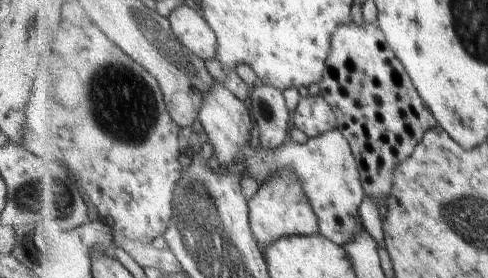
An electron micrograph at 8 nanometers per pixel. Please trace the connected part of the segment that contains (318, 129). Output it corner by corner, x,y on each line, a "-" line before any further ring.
308,94
300,98
300,103
293,112
293,126
312,139
337,129
338,118
323,95

